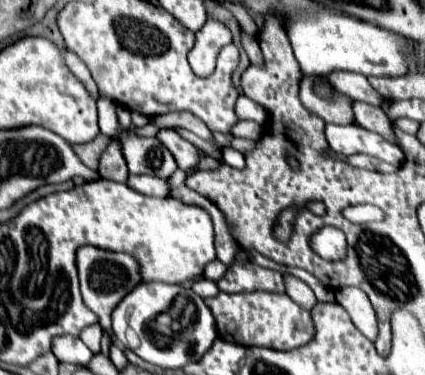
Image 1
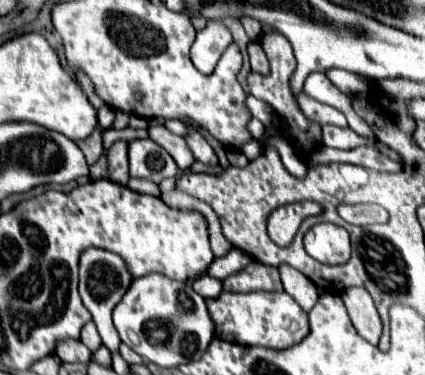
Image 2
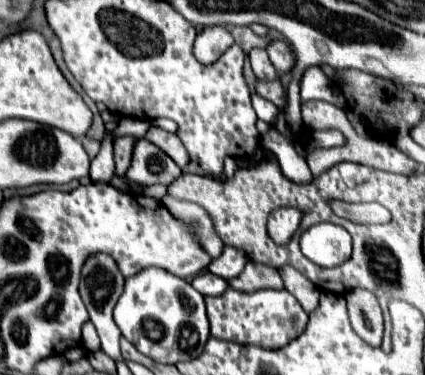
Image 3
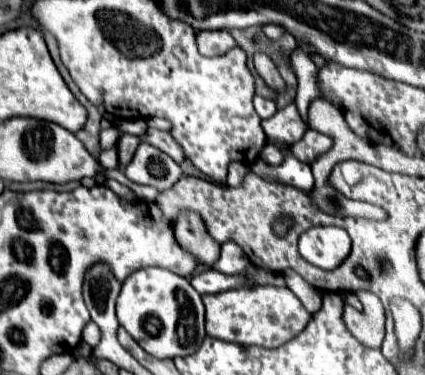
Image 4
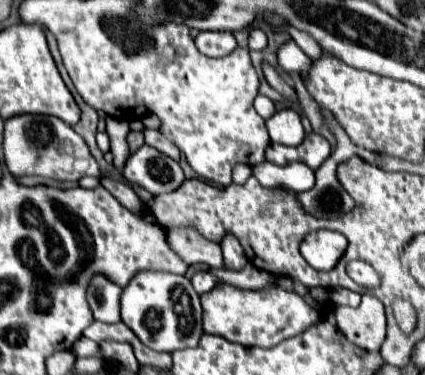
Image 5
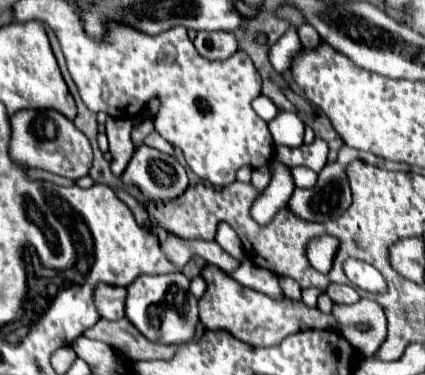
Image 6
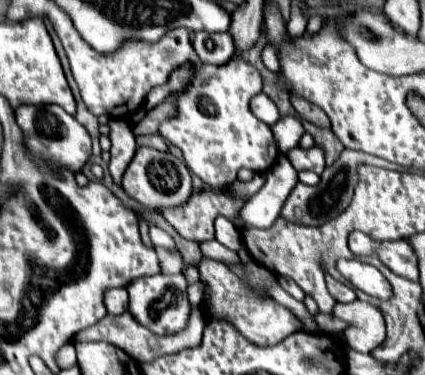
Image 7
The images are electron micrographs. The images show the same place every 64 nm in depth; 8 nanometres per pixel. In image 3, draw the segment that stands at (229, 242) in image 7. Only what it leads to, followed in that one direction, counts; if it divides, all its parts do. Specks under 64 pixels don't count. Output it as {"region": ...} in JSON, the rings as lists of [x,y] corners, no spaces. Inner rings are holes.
{"region":[[[226,246],[224,252],[222,252],[222,256],[210,262],[208,270],[210,270],[212,274],[220,276],[220,278],[230,280],[230,278],[238,276],[238,274],[244,270],[246,262],[248,262],[248,256],[246,256],[242,250],[232,248],[232,246]]]}

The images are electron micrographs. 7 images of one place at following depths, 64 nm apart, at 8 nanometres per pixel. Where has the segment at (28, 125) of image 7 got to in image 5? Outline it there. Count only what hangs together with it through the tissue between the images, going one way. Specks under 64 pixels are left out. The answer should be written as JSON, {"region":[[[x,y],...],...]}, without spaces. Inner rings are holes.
{"region":[[[14,116],[12,120],[4,122],[4,140],[2,140],[4,164],[6,170],[14,178],[22,176],[44,176],[62,182],[74,182],[82,176],[102,178],[102,170],[98,162],[92,158],[86,142],[78,136],[72,126],[64,124],[54,116]]]}

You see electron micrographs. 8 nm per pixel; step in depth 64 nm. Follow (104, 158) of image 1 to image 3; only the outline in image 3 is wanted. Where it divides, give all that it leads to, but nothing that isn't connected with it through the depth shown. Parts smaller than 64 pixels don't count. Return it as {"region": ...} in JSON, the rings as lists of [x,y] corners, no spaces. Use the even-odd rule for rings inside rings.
{"region":[[[120,136],[114,140],[114,162],[116,162],[116,170],[114,174],[118,178],[124,180],[126,170],[130,168],[130,160],[132,160],[132,146],[134,146],[134,138],[132,136]]]}

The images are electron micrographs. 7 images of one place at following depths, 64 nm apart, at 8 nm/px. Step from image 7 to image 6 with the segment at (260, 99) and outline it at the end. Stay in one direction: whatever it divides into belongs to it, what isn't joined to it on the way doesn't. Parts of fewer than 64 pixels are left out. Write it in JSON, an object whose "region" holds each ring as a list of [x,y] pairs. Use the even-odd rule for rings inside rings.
{"region":[[[258,96],[258,98],[254,98],[252,108],[254,108],[254,110],[258,112],[258,116],[262,116],[266,122],[270,122],[270,120],[278,114],[278,108],[276,108],[274,102],[272,102],[270,98],[266,98],[266,96]]]}

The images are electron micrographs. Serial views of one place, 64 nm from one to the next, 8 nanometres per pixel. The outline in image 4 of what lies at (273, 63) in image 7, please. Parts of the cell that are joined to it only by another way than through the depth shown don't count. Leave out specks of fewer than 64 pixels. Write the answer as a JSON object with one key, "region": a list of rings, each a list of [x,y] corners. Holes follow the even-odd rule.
{"region":[[[296,50],[290,56],[290,64],[298,76],[298,92],[296,92],[296,106],[307,124],[308,104],[316,98],[320,98],[320,88],[318,88],[318,68],[316,64],[304,56],[300,50]]]}

